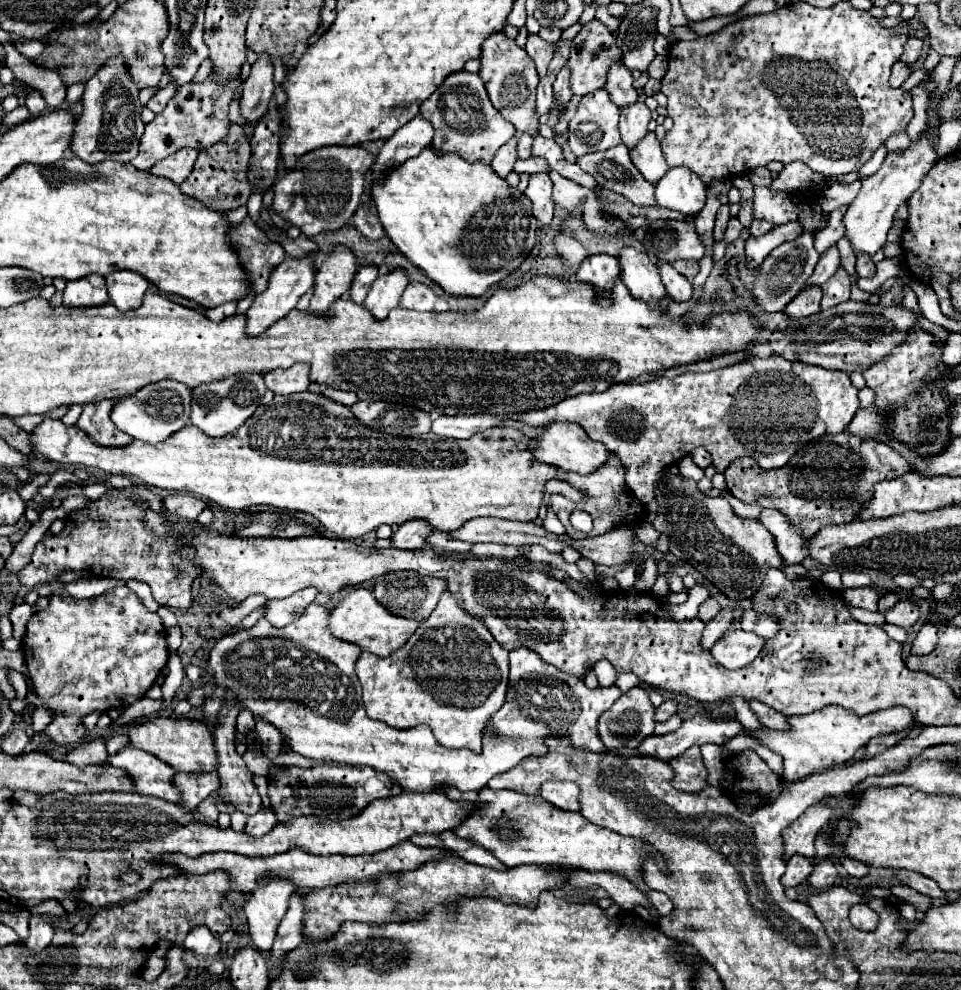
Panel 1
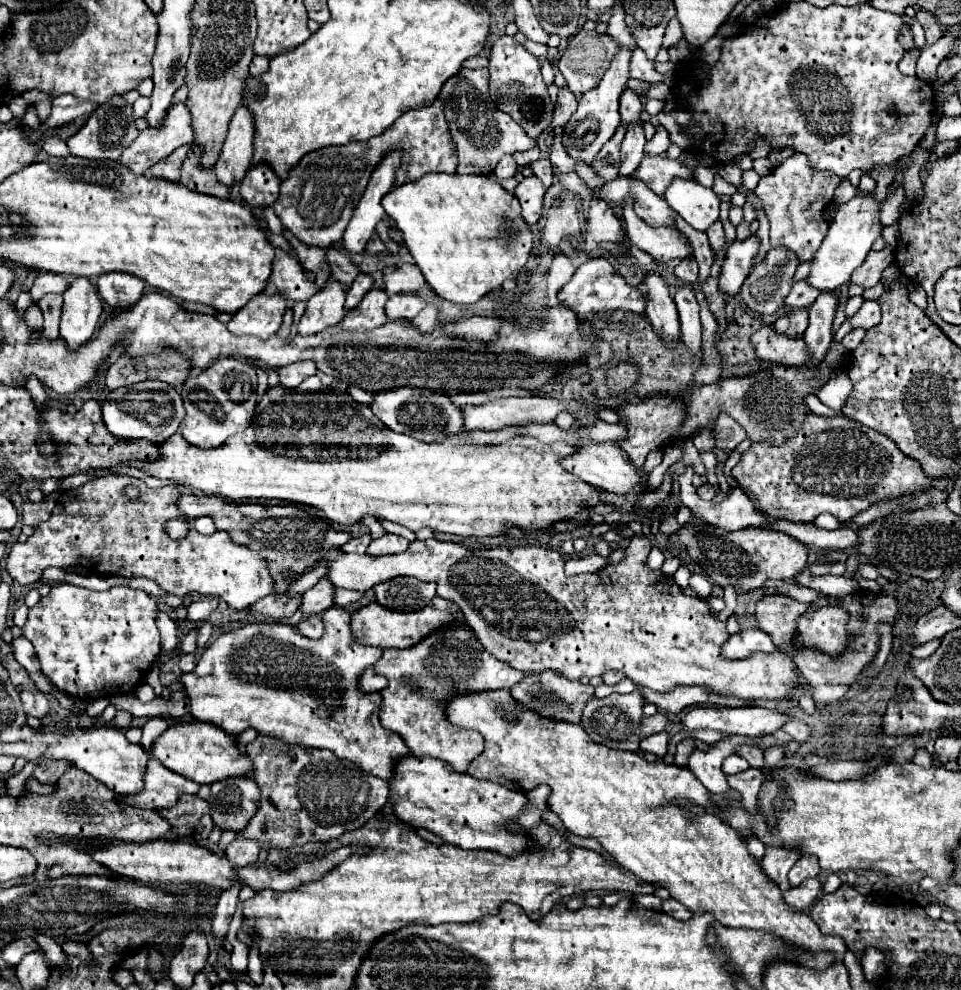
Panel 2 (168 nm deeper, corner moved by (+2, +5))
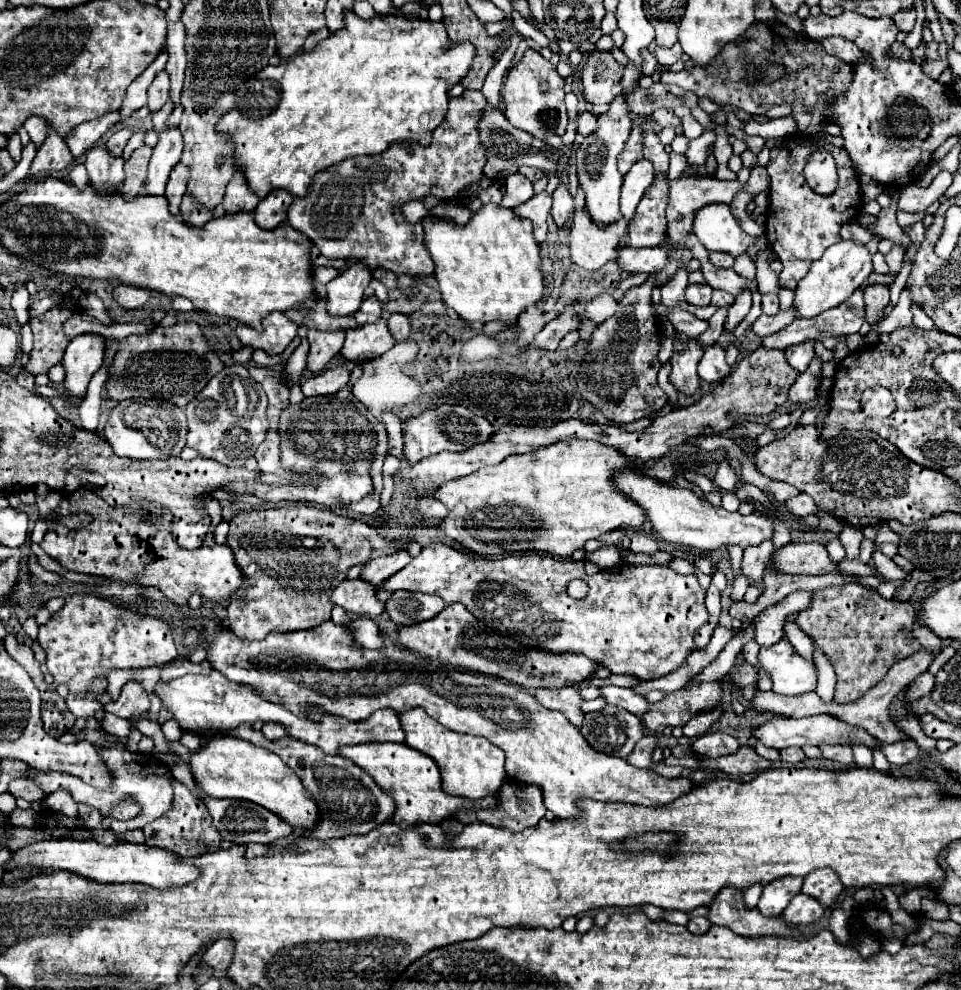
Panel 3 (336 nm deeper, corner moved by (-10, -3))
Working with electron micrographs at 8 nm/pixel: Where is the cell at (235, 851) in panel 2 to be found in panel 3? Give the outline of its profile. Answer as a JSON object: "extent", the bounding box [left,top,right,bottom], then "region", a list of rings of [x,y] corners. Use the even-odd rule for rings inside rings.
{"extent":[198,939,234,971],"region":[[[220,939],[220,941],[212,943],[210,949],[198,961],[198,969],[226,971],[226,967],[232,961],[232,949],[234,949],[234,943],[230,939]]]}

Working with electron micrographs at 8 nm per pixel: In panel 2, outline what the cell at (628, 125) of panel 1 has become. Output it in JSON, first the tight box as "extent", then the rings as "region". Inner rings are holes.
{"extent":[620,121,646,177],"region":[[[638,121],[638,125],[626,125],[626,137],[620,145],[620,155],[622,155],[620,175],[624,175],[624,177],[634,175],[634,171],[640,165],[640,159],[644,155],[644,145],[646,145],[644,121]]]}

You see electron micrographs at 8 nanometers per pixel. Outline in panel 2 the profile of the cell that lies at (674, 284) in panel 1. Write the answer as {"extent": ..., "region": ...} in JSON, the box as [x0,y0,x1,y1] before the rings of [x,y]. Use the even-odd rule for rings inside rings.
{"extent":[674,285,702,355],"region":[[[688,285],[676,287],[674,289],[674,301],[678,307],[678,315],[680,315],[682,339],[694,355],[700,355],[700,351],[702,351],[702,345],[700,345],[702,327],[700,327],[700,319],[698,319],[698,303],[694,299],[694,291]]]}

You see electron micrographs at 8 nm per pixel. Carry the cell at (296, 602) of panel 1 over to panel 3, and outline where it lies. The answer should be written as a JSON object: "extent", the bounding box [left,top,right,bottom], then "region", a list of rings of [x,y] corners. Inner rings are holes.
{"extent":[330,579,386,617],"region":[[[362,579],[342,581],[334,589],[330,599],[334,605],[344,607],[348,613],[362,615],[362,617],[376,617],[386,609],[386,605],[378,601],[374,585],[366,585],[366,581]]]}

